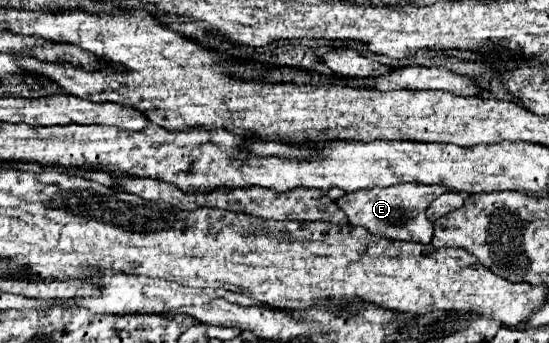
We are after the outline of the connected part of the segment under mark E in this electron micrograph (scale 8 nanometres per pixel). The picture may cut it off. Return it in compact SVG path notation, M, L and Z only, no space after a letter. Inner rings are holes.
M399 184L389 188L367 188L345 194L337 200L339 208L349 216L349 224L365 226L373 234L381 234L393 240L413 240L421 244L429 244L433 238L433 224L427 220L425 210L431 200L439 194L457 192L447 190L447 186L423 186L423 184Z

